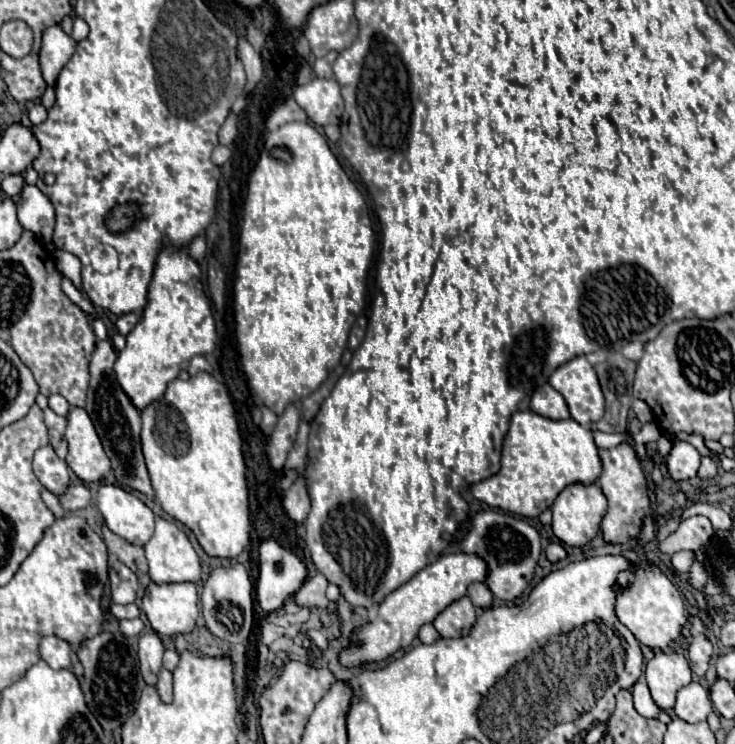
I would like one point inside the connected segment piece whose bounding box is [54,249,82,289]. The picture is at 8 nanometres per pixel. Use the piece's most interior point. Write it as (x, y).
(68, 264)

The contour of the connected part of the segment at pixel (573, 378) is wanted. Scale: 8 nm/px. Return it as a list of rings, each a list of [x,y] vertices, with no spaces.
[[[584,355],[560,365],[550,375],[550,385],[562,393],[572,419],[580,425],[588,427],[604,415],[604,395],[600,391],[594,367]]]

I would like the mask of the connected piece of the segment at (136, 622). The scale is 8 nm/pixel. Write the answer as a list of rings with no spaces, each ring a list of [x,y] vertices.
[[[132,619],[132,621],[120,621],[120,631],[126,635],[126,637],[138,637],[144,629],[144,623],[142,619]]]

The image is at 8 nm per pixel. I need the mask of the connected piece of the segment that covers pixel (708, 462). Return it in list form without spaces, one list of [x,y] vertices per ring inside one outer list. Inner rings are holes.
[[[702,457],[702,467],[700,467],[698,475],[702,479],[712,479],[716,475],[716,463],[712,457]]]

